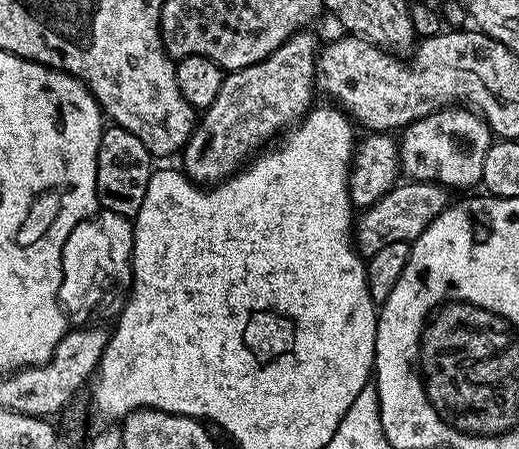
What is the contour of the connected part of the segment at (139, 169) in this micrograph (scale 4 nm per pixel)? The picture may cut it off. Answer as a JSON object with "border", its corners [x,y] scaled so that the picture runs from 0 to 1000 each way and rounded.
{"border":[[[222,278],[202,281],[185,352],[185,448],[198,468],[260,483],[274,465],[274,448],[281,439],[281,412],[289,412],[289,394],[297,379],[297,350],[243,287]]]}

